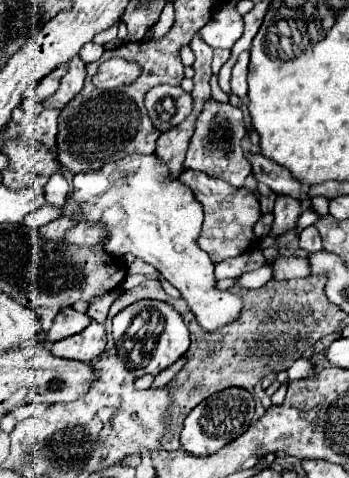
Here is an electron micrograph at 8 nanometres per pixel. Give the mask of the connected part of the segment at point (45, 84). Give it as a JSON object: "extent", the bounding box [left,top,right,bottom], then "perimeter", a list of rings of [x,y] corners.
{"extent":[36,68,66,96],"perimeter":[[[60,68],[50,72],[38,86],[36,86],[36,96],[52,96],[58,90],[58,82],[66,72],[62,72]]]}

